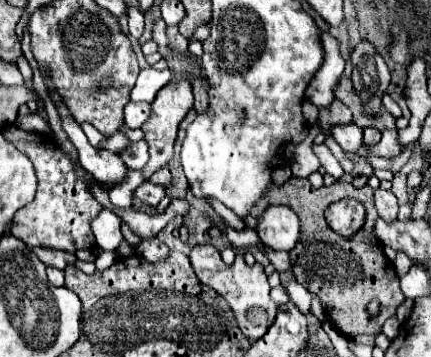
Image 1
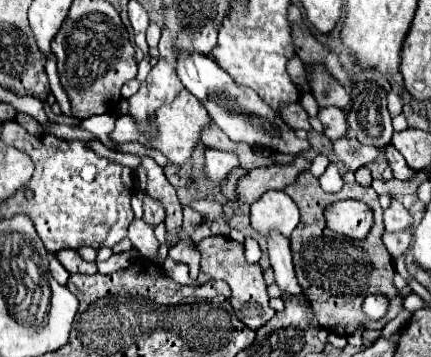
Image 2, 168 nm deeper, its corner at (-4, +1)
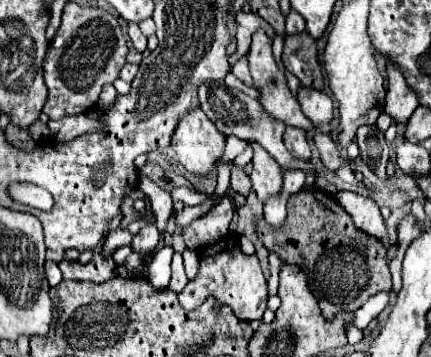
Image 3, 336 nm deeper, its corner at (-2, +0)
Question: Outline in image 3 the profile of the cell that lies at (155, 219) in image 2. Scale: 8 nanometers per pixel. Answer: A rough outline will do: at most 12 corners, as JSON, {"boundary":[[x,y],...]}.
{"boundary":[[157,225],[143,227],[131,249],[149,259],[157,247]]}

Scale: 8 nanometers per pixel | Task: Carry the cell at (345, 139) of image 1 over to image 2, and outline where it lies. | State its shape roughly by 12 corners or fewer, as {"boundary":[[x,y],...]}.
{"boundary":[[319,108],[325,136],[337,140],[347,136],[349,124],[345,112]]}

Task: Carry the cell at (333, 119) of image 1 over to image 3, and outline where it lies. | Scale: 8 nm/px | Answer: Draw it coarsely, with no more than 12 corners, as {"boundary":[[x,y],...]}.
{"boundary":[[285,35],[281,61],[301,85],[323,89],[315,39]]}

